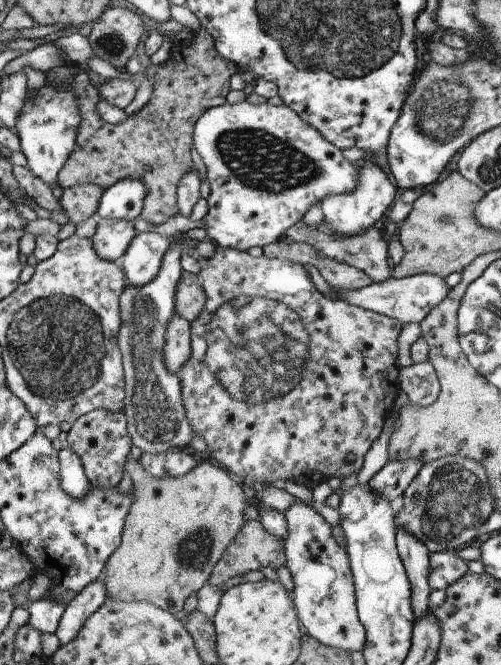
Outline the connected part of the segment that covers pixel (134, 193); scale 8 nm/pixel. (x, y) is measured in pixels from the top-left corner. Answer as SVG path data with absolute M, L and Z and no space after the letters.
M123 179L104 190L97 219L115 219L116 221L135 221L143 210L143 201L147 196L145 185L135 179Z

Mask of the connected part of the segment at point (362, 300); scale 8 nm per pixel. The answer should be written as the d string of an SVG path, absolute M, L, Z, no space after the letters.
M431 273L413 275L402 279L391 277L382 283L372 283L360 290L340 291L340 300L365 310L398 320L400 323L419 324L448 295L450 288L444 279Z

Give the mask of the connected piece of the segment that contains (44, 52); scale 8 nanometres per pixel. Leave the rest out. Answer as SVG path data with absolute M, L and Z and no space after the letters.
M42 44L42 46L38 46L34 50L10 61L4 67L2 74L10 76L10 74L16 74L27 66L46 74L50 69L60 67L63 64L70 64L68 61L63 61L62 56L67 55L54 44Z

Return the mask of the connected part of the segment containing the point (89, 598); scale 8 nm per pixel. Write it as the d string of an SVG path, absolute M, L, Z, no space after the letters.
M102 574L96 582L88 584L65 606L55 632L61 646L72 642L80 634L80 630L84 628L84 622L101 607L102 602L107 598L104 576L105 574Z

